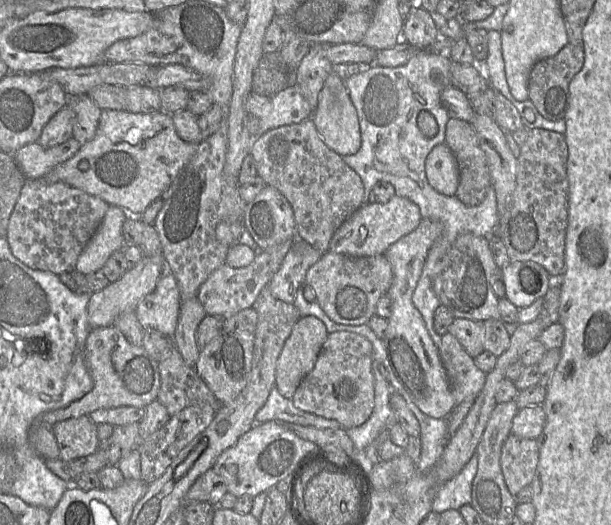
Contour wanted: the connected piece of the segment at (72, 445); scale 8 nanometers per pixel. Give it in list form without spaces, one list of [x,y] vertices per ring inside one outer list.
[[[88,416],[69,418],[53,426],[59,458],[70,461],[95,453],[99,447],[97,426]]]

